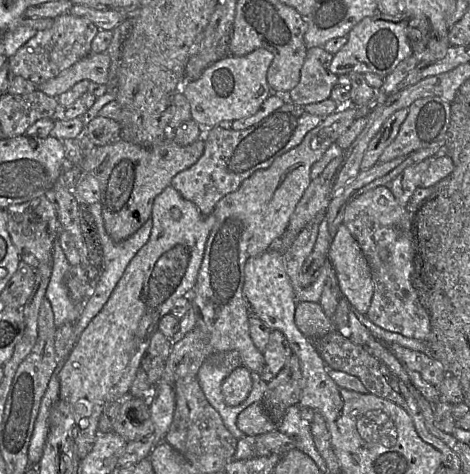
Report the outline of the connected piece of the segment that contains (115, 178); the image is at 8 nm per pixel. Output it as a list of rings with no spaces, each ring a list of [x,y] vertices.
[[[119,138],[116,142],[96,147],[85,157],[80,167],[66,166],[62,173],[65,187],[74,192],[83,174],[94,176],[100,187],[100,201],[105,230],[114,242],[122,242],[151,219],[155,198],[167,187],[175,175],[190,168],[202,156],[202,138],[186,146],[168,139],[163,144],[146,148]]]

